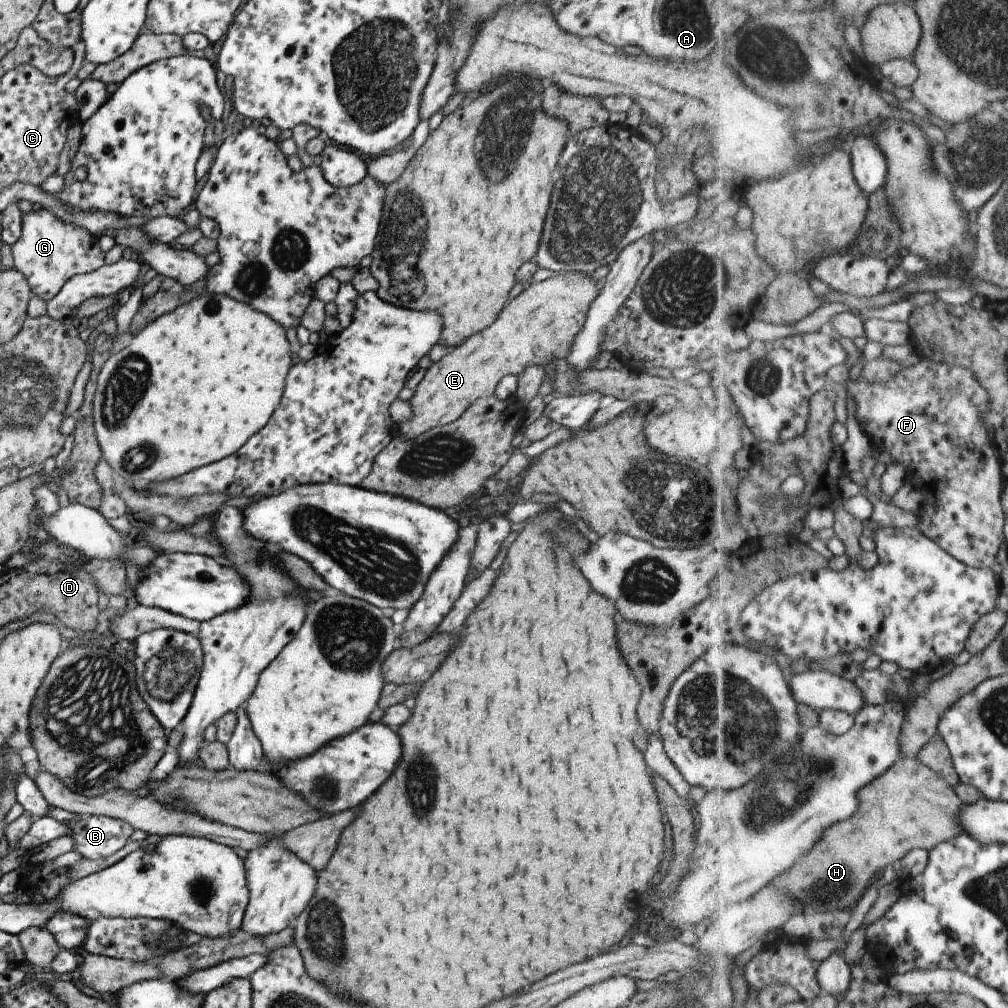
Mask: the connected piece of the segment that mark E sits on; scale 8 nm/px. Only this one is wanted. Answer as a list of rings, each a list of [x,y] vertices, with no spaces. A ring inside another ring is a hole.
[[[572,271],[572,274],[554,273],[544,281],[526,284],[522,294],[500,312],[498,320],[490,328],[469,336],[425,372],[424,378],[415,388],[414,397],[409,400],[413,408],[412,416],[396,427],[397,433],[406,439],[413,439],[431,428],[450,424],[468,410],[475,400],[494,395],[494,389],[504,376],[518,376],[530,364],[545,366],[553,359],[566,359],[577,334],[583,329],[587,310],[601,292],[601,287],[596,285],[590,275],[580,271]]]

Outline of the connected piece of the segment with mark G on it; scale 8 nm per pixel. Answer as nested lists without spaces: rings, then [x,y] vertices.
[[[44,208],[24,213],[21,220],[22,234],[11,246],[13,267],[26,277],[32,294],[45,303],[51,301],[73,276],[98,270],[105,264],[99,237],[87,228],[64,222]]]

